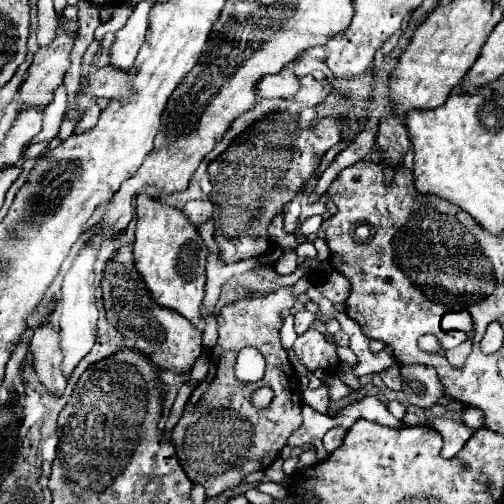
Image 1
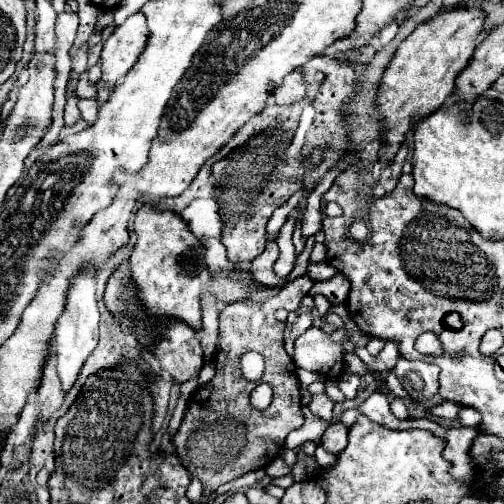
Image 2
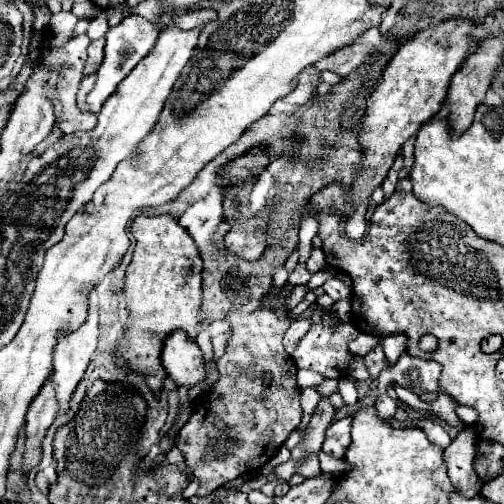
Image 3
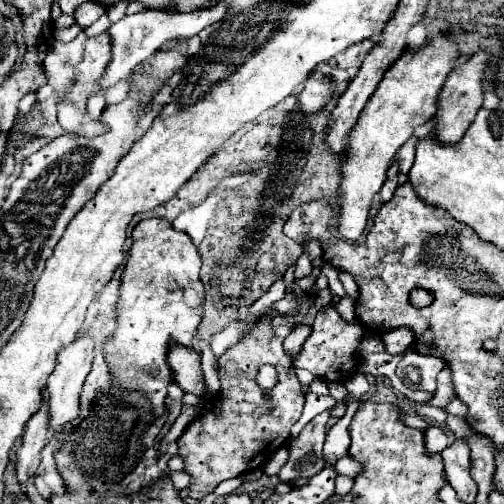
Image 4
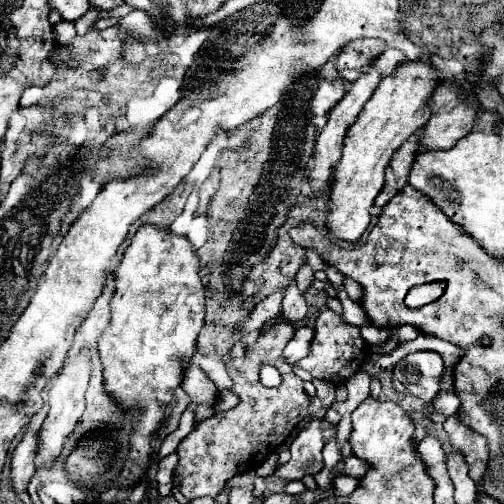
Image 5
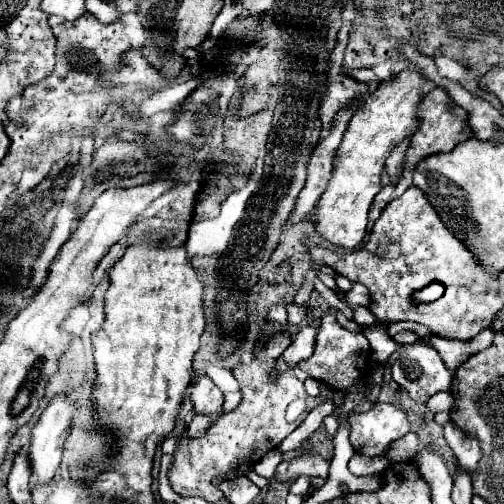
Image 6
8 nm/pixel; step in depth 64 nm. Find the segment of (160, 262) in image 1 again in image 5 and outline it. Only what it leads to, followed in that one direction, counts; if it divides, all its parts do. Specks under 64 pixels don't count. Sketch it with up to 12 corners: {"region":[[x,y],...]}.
{"region":[[142,224],[116,268],[98,340],[104,388],[138,416],[124,474],[204,324],[186,236]]}

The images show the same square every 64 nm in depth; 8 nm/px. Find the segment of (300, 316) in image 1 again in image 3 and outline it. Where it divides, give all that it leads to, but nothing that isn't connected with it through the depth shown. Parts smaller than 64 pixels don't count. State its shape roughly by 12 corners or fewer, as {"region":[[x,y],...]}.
{"region":[[298,318],[284,336],[284,348],[294,352],[298,342],[308,332],[312,322]]}

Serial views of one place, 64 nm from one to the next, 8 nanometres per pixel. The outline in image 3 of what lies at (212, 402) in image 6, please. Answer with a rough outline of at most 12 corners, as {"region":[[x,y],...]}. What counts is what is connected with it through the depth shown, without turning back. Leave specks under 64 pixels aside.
{"region":[[174,330],[162,344],[162,366],[176,386],[204,380],[196,340]]}

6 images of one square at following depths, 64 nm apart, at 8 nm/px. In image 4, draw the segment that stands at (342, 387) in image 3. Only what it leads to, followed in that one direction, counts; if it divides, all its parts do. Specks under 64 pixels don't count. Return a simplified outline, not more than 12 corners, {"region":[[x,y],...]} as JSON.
{"region":[[348,394],[346,414],[326,434],[330,466],[350,448],[350,420],[359,401]]}

